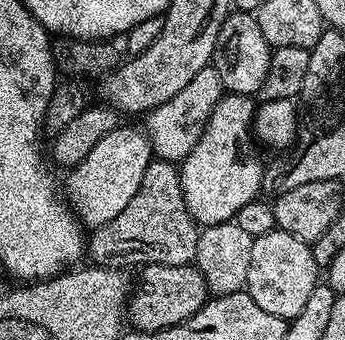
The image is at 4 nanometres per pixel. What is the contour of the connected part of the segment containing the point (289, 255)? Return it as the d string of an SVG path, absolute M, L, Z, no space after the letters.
M277 229L252 240L246 290L254 305L266 309L266 313L289 321L296 319L306 306L306 297L318 286L316 274L318 268L311 246L290 232Z

